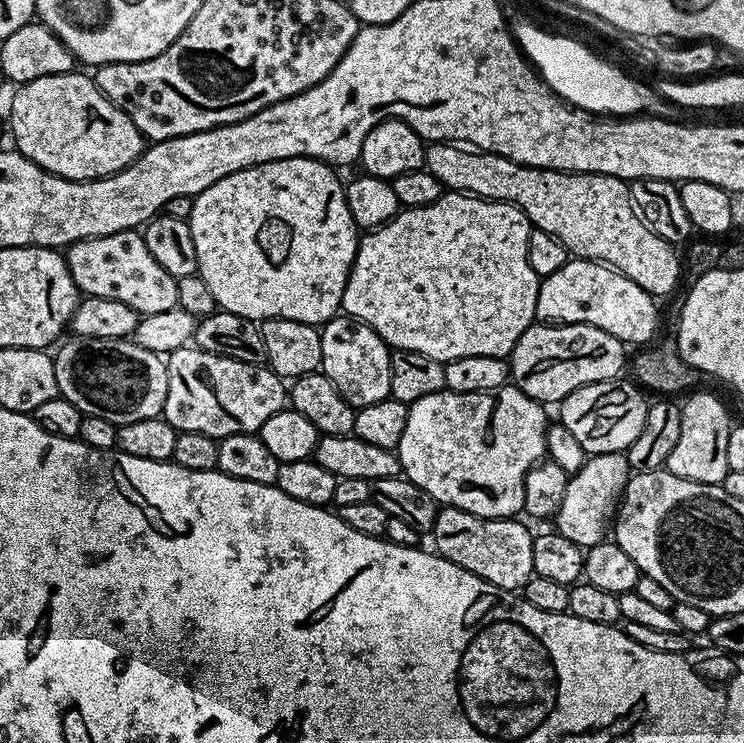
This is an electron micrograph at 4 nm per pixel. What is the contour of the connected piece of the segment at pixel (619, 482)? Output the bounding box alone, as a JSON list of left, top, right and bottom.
[554,452,629,550]

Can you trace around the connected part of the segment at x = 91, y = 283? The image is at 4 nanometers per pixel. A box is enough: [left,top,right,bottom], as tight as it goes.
[66,231,177,316]

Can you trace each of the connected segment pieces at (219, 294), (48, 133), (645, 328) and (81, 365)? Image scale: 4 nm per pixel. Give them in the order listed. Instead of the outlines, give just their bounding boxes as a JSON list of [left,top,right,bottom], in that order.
[[188,156,358,326],[12,70,146,180],[536,258,657,346],[52,336,168,426]]

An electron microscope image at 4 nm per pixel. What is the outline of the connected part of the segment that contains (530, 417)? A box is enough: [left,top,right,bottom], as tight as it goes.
[398,386,550,520]

